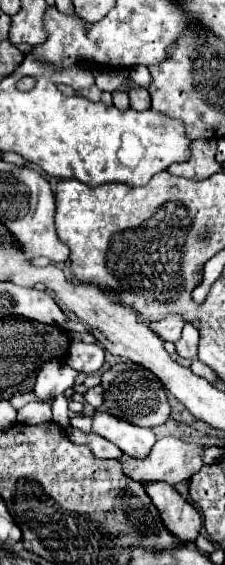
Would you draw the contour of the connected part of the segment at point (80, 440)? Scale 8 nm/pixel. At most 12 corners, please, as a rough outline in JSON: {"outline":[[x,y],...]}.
{"outline":[[69,429],[75,445],[87,445],[101,459],[121,459],[117,445],[93,431]]}

